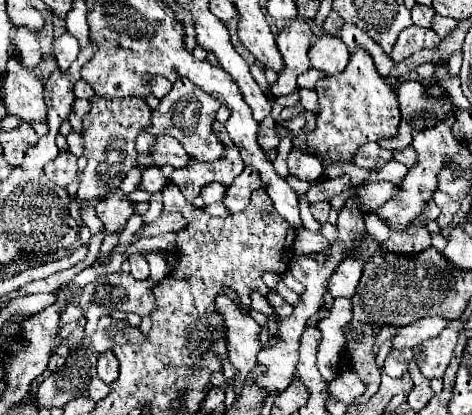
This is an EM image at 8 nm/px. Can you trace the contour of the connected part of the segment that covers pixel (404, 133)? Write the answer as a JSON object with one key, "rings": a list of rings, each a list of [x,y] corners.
{"rings":[[[401,81],[397,85],[397,99],[401,107],[401,123],[399,123],[399,133],[395,139],[383,143],[379,141],[381,147],[385,149],[405,149],[411,145],[413,139],[413,129],[423,129],[429,127],[431,123],[437,123],[453,107],[453,103],[433,103],[431,99],[425,97],[423,83],[419,81]]]}

